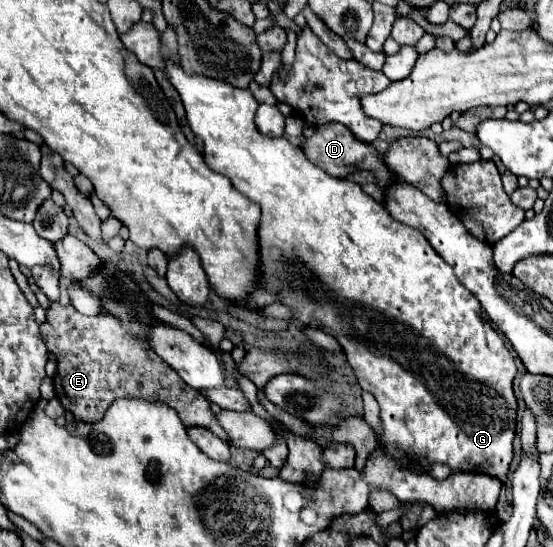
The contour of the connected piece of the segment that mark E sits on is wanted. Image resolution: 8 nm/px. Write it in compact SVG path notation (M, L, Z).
M102 261L102 265L86 277L86 289L102 303L104 311L100 315L82 315L72 303L62 307L58 301L50 301L46 321L40 325L40 335L48 351L58 359L54 391L60 403L80 421L100 421L106 407L118 397L160 399L178 411L186 427L206 427L220 439L228 439L210 409L210 401L188 387L180 375L154 353L148 339L140 337L148 335L156 325L150 301L140 285L126 271L118 269L118 265L114 275L114 263Z

